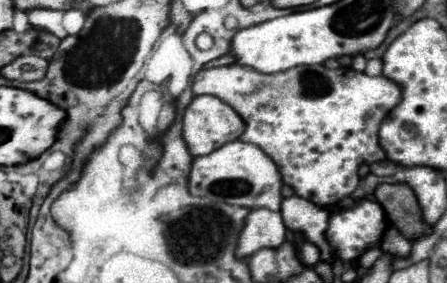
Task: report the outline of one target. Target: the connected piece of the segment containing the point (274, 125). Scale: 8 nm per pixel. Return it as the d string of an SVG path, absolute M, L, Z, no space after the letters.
M238 63L202 69L194 77L192 93L214 95L228 103L246 123L246 131L240 135L240 141L258 145L278 165L282 183L292 187L298 197L304 197L320 207L330 207L352 195L358 187L360 163L386 159L376 133L380 129L380 121L384 121L384 117L396 107L396 101L400 101L400 89L396 89L392 81L384 81L382 75L370 77L350 67L326 69L322 65L304 65L274 75L264 75Z

